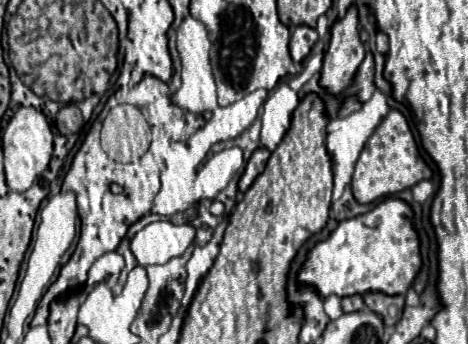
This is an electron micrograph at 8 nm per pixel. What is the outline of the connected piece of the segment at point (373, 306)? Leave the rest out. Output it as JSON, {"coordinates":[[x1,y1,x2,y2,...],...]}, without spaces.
{"coordinates":[[372,291,372,293,364,295,364,303,370,311,374,311,382,317,386,327,396,325,396,321,402,317,402,311,404,311,404,295,390,297,386,293]]}

